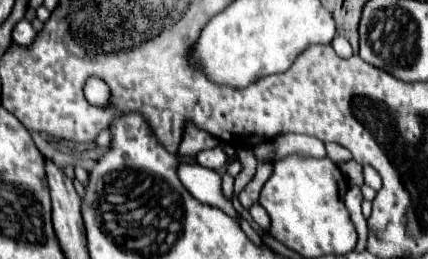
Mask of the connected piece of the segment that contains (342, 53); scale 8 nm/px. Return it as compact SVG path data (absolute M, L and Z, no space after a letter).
M336 37L336 39L332 41L332 47L334 47L334 51L336 51L336 55L338 55L338 57L344 57L344 59L348 59L348 57L352 55L352 47L350 47L350 43L348 43L346 39L340 39L340 37Z

